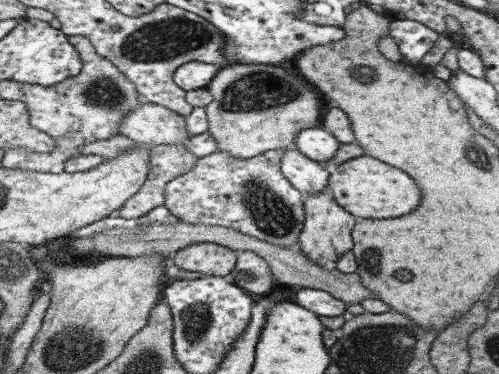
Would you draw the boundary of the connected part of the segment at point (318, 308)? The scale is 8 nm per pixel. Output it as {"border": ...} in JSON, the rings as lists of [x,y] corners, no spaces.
{"border":[[[289,287],[292,298],[301,307],[317,316],[338,317],[346,315],[348,304],[321,290]]]}

